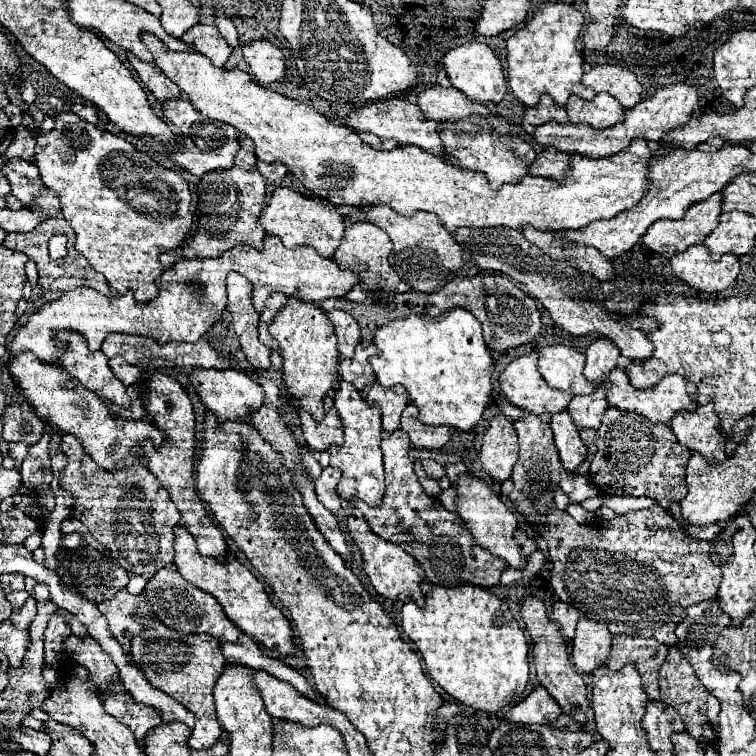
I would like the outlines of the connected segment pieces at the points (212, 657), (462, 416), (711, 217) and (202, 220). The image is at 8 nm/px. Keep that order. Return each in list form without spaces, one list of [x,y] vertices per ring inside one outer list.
[[[151,623],[137,637],[131,639],[131,663],[141,669],[143,677],[159,691],[167,693],[195,715],[195,727],[189,737],[191,749],[209,749],[223,733],[213,703],[213,685],[225,669],[221,645],[209,635],[181,635],[173,633],[161,623]]]
[[[451,309],[439,319],[407,315],[405,319],[395,319],[389,325],[377,329],[373,343],[381,351],[379,357],[373,357],[373,371],[377,383],[383,387],[403,385],[409,391],[411,403],[419,407],[421,421],[425,425],[447,425],[459,431],[469,431],[483,417],[483,411],[493,401],[493,369],[495,359],[491,357],[489,347],[481,335],[481,323],[465,309]]]
[[[717,191],[709,199],[693,205],[693,209],[689,209],[681,221],[655,221],[643,235],[643,243],[663,257],[673,257],[691,245],[703,243],[703,239],[717,227],[721,203],[723,195]]]
[[[237,133],[239,151],[235,153],[235,165],[231,169],[209,171],[201,177],[197,195],[193,195],[193,219],[195,235],[189,245],[179,249],[181,257],[219,257],[236,245],[263,247],[265,229],[259,223],[259,213],[265,205],[267,189],[265,177],[257,171],[257,157],[253,141],[245,133]]]

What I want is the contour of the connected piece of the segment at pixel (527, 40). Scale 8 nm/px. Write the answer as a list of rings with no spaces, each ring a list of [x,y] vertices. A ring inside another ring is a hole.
[[[564,2],[546,3],[531,21],[519,29],[507,45],[507,77],[513,95],[527,107],[535,107],[541,95],[551,95],[559,107],[565,107],[571,95],[593,99],[595,91],[581,83],[583,57],[577,49],[577,39],[585,27],[583,15],[572,5]]]

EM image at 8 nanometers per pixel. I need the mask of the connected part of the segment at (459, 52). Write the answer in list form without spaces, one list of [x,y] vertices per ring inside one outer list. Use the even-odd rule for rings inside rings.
[[[469,41],[465,45],[459,45],[455,49],[451,49],[445,59],[445,71],[453,83],[453,87],[457,87],[461,93],[465,93],[469,99],[479,101],[483,105],[491,105],[491,103],[499,103],[503,101],[507,87],[505,87],[505,75],[503,75],[503,65],[501,61],[495,57],[495,53],[479,41]]]

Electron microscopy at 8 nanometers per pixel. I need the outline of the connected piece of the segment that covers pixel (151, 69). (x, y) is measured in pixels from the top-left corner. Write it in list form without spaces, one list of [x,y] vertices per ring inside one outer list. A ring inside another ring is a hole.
[[[127,53],[127,61],[133,65],[133,69],[137,71],[139,79],[147,85],[147,89],[159,99],[167,99],[167,97],[179,97],[181,91],[177,89],[177,85],[173,81],[169,81],[169,77],[165,77],[153,63],[145,63],[141,59],[137,59],[135,55]]]

